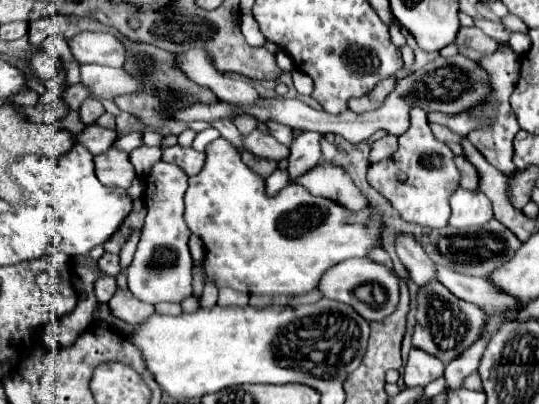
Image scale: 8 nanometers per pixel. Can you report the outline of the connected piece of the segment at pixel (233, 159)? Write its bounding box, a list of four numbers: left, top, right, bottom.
[185,138,383,296]

